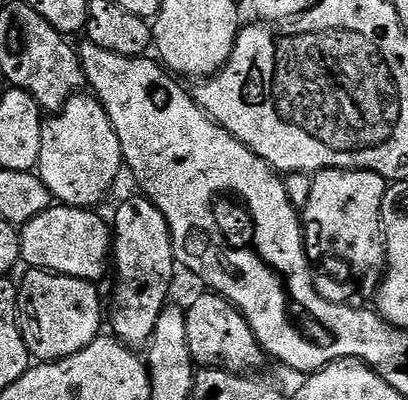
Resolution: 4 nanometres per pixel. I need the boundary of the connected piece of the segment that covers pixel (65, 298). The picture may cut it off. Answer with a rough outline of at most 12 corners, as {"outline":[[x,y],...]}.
{"outline":[[30,269],[18,327],[31,358],[63,361],[104,325],[92,281]]}

